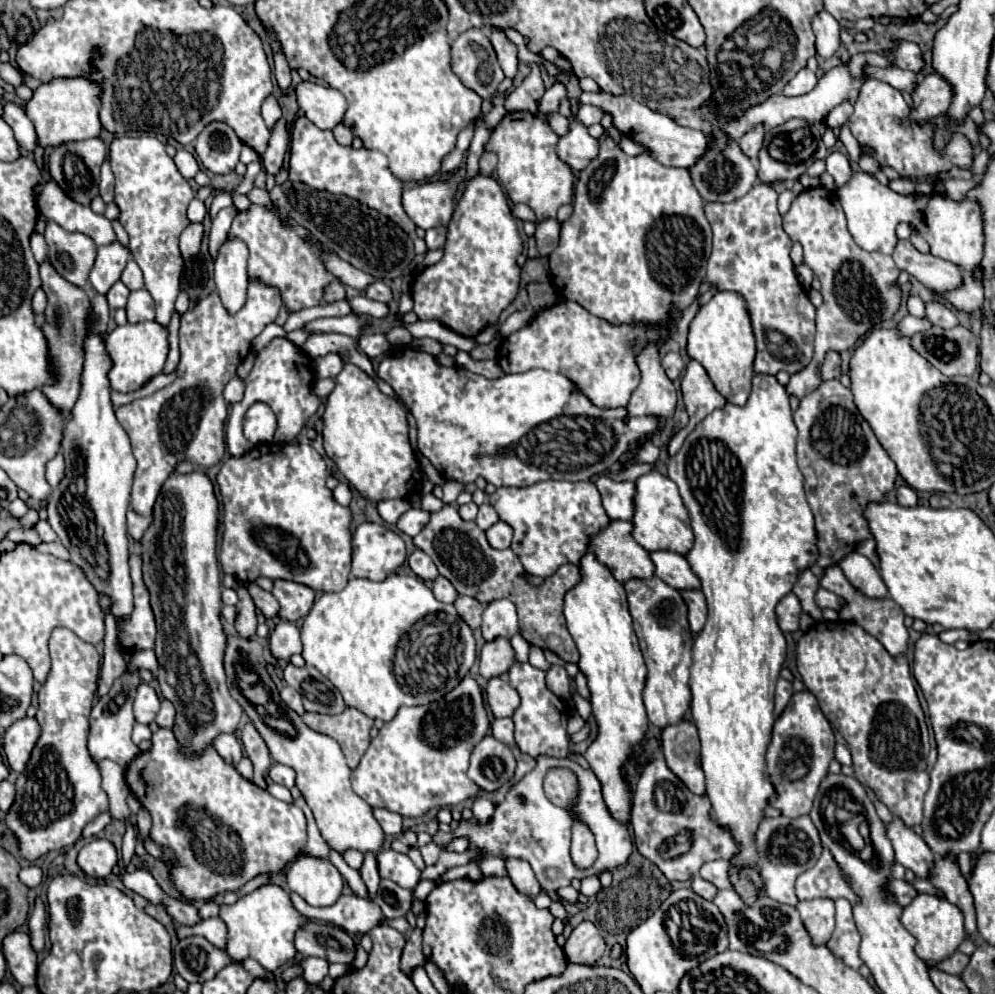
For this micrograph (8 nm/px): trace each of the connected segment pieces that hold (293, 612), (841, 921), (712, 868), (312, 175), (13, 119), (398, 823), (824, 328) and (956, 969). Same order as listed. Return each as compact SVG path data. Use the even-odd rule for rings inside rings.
M273 581L271 593L281 605L279 617L291 623L303 619L315 601L315 591L295 581Z
M837 899L835 907L837 907L837 925L827 945L837 953L837 957L843 959L845 965L849 965L851 969L859 969L863 965L863 961L859 959L861 937L853 921L853 913L851 913L853 905L847 899Z
M709 861L699 869L699 875L717 889L729 889L729 861Z
M299 117L293 123L289 181L299 181L299 183L305 183L319 191L341 193L351 199L357 199L357 201L361 201L361 205L367 205L367 207L377 209L379 213L387 215L401 229L405 229L405 233L409 233L409 235L415 233L415 223L407 217L407 213L401 205L403 183L389 171L387 157L381 151L371 151L365 147L361 147L361 149L343 147L335 141L333 131L317 129L305 117ZM329 143L333 143L333 145L329 147Z
M7 103L3 119L15 131L15 139L17 139L19 147L25 149L25 151L35 151L37 135L35 135L35 127L33 127L31 119L25 115L25 111L19 105L15 105L15 103Z
M373 809L375 819L379 821L379 825L383 827L385 835L401 835L403 833L403 817L399 813L391 813L387 809Z
M825 187L801 191L801 195L795 197L789 213L783 217L783 227L793 241L799 241L803 245L805 263L821 281L823 295L823 305L817 309L813 361L803 371L795 373L785 387L787 395L795 395L797 399L801 399L823 383L819 369L829 349L851 349L857 339L871 331L875 325L893 319L901 305L901 289L897 285L899 269L893 263L891 255L877 251L867 253L855 245L835 191L829 191Z
M957 951L957 953L953 953L949 959L945 959L943 963L939 963L937 969L945 971L945 973L949 973L949 975L961 975L967 963L969 963L969 955Z

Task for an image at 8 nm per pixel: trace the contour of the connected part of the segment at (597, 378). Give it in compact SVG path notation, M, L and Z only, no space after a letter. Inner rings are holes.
M561 301L549 309L539 311L533 321L525 325L525 329L509 335L503 341L503 349L507 353L509 373L523 373L533 367L561 373L593 405L601 409L613 409L625 407L631 391L639 385L641 375L635 365L635 355L649 341L657 339L659 331L655 327L611 325L573 301Z

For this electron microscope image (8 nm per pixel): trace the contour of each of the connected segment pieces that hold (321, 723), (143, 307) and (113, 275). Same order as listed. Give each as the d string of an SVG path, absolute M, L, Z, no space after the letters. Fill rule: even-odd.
M347 707L345 713L339 715L321 715L321 713L305 713L303 721L317 733L333 737L347 759L347 765L355 769L369 747L369 729L373 727L373 719L363 715L361 711Z
M139 289L129 295L127 319L129 319L129 323L141 323L141 321L155 319L155 301L147 289Z
M121 243L103 245L97 249L97 259L91 269L89 281L97 293L107 293L115 281L119 281L125 263L129 259L129 251Z

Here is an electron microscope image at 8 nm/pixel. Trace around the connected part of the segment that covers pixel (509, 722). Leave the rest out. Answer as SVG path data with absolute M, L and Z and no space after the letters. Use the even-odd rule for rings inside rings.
M503 717L503 719L495 719L491 723L491 733L495 739L507 743L511 749L515 749L515 741L513 741L513 719L511 717Z

